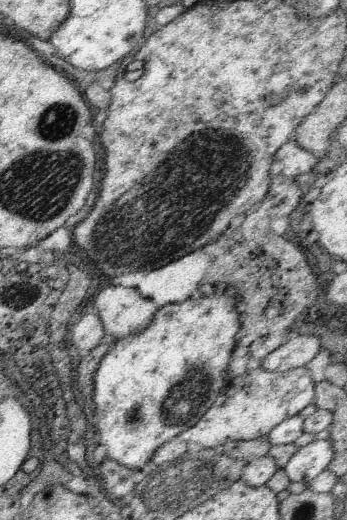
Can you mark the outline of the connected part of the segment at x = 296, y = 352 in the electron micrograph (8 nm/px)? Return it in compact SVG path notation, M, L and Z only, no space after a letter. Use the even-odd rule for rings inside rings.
M292 334L283 346L264 357L260 367L269 373L287 373L306 367L322 350L321 337L314 334Z

